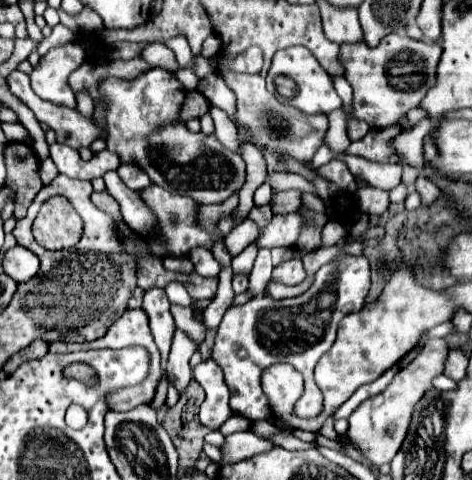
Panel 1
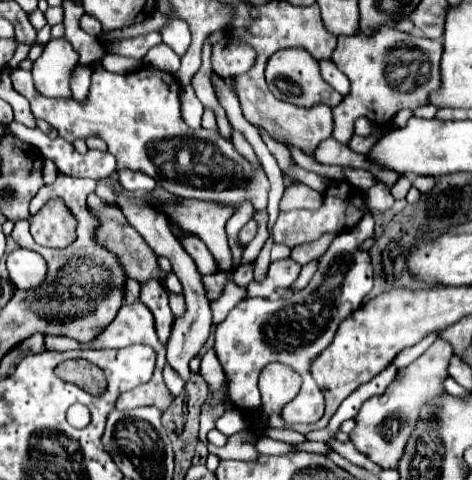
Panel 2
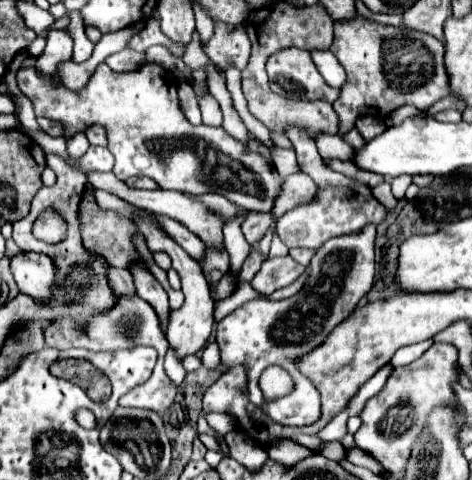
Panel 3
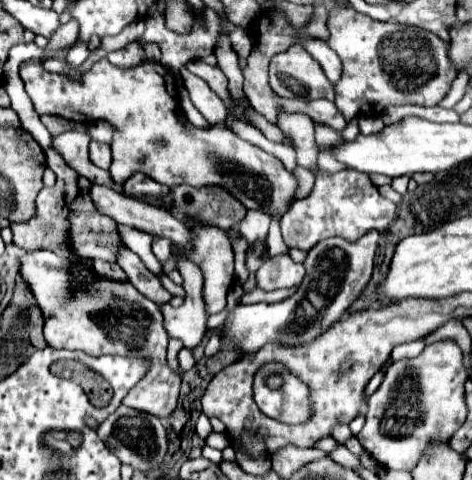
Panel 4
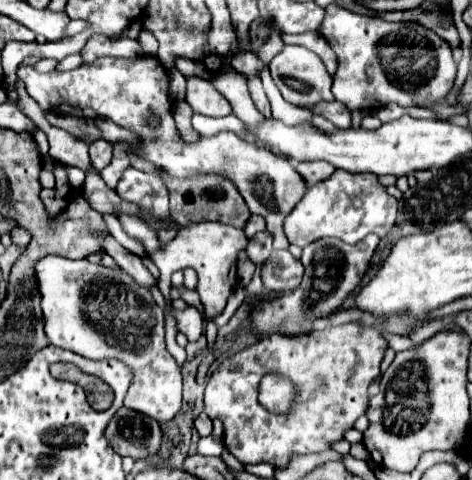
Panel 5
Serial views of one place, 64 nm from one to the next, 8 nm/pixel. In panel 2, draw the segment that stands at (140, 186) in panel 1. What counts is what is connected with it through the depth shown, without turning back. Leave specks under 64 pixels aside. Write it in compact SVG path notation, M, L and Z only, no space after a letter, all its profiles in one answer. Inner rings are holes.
M118 172L118 180L130 192L152 192L156 188L156 182L142 172Z

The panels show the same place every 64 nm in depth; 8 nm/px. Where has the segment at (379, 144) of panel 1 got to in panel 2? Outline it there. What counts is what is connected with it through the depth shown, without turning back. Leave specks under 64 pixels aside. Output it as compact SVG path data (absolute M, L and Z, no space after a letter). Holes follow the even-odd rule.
M354 134L354 136L350 138L348 146L350 146L354 152L358 152L358 154L368 154L368 148L372 148L372 144L374 144L376 140L378 140L376 134L374 134L374 136L368 136L368 138Z

